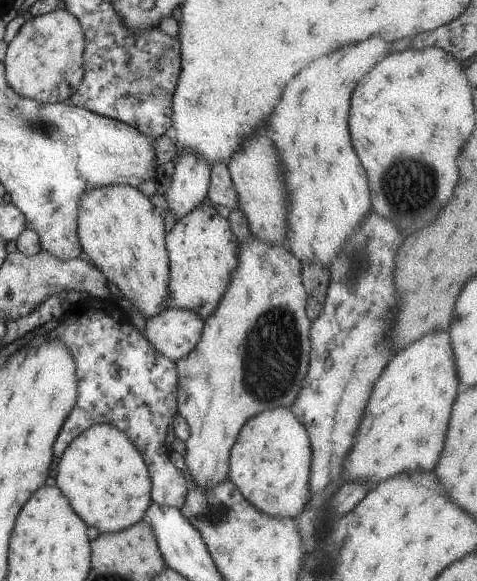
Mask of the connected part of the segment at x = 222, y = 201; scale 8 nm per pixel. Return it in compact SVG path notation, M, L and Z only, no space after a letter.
M216 162L210 168L210 179L207 190L207 198L210 204L226 207L228 210L237 209L236 190L230 179L226 164Z

